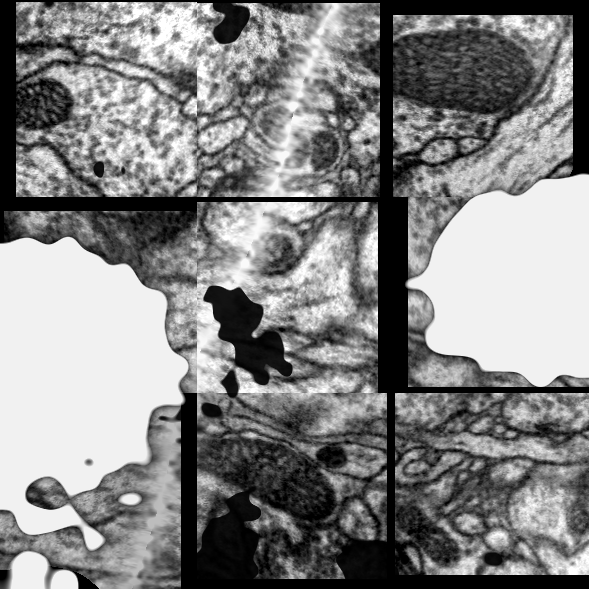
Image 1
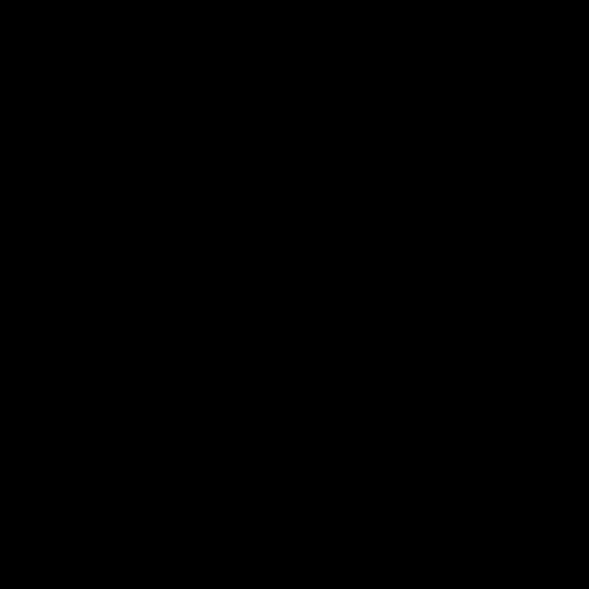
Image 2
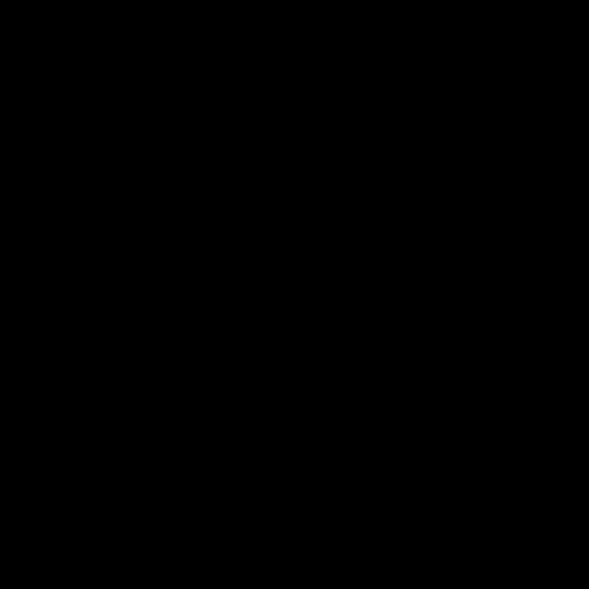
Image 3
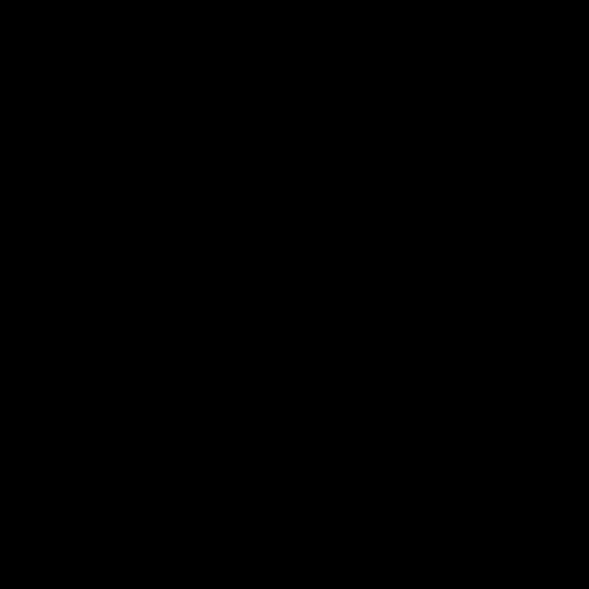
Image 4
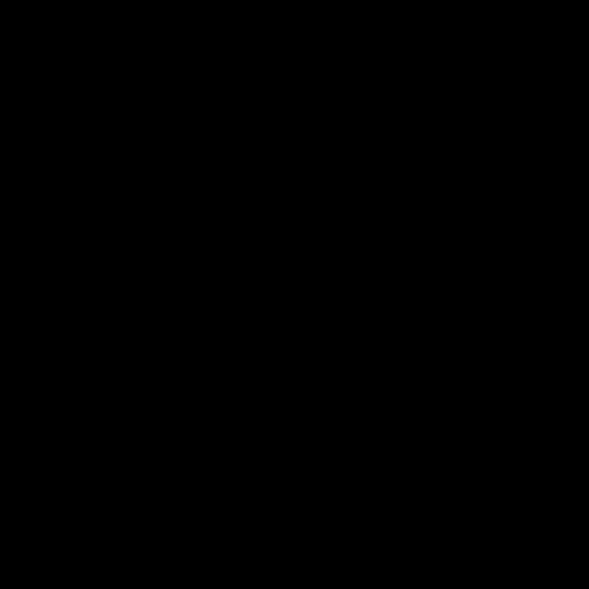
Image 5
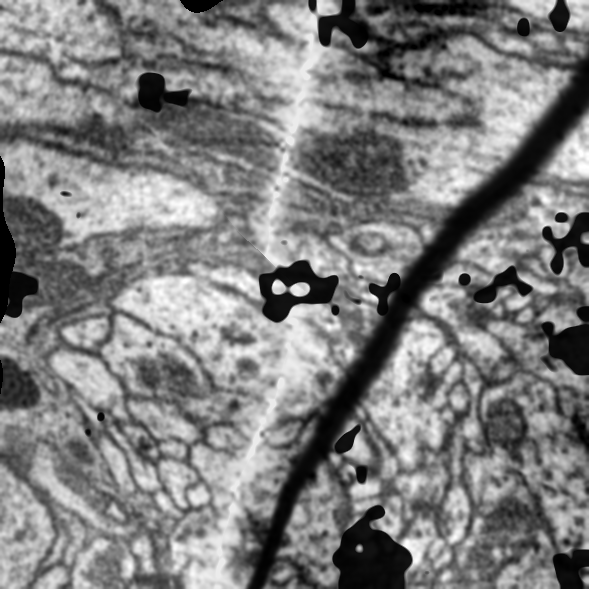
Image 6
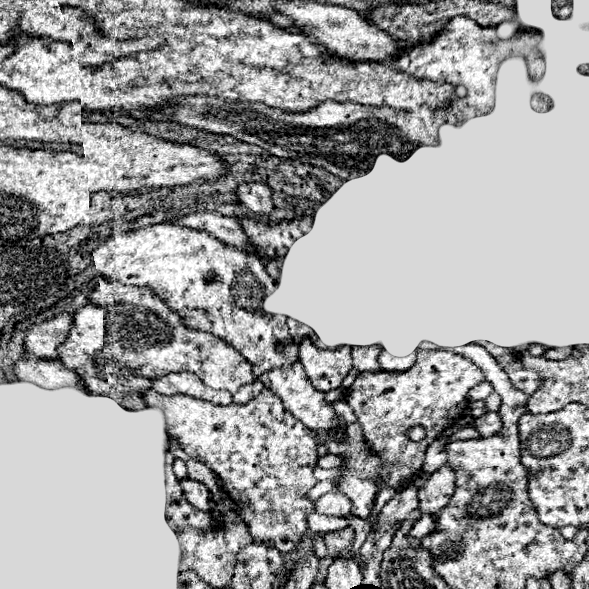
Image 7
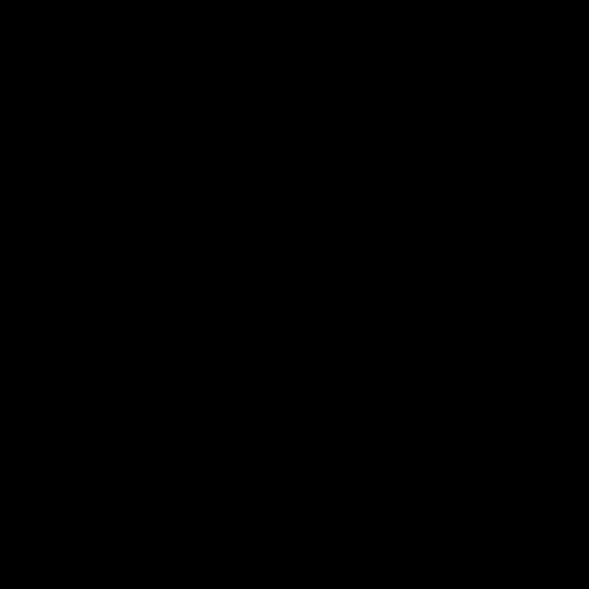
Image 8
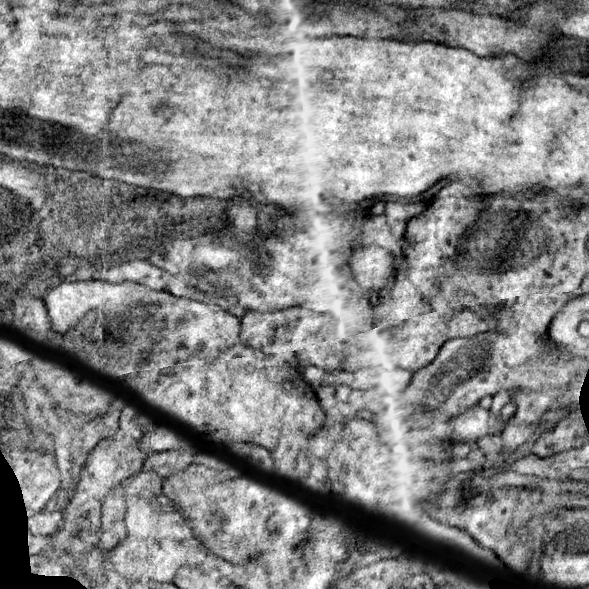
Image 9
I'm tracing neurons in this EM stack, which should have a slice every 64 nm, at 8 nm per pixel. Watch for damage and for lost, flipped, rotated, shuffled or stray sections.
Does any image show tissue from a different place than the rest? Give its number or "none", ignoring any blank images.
1

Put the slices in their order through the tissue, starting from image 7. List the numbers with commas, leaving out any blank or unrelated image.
7, 6, 9

